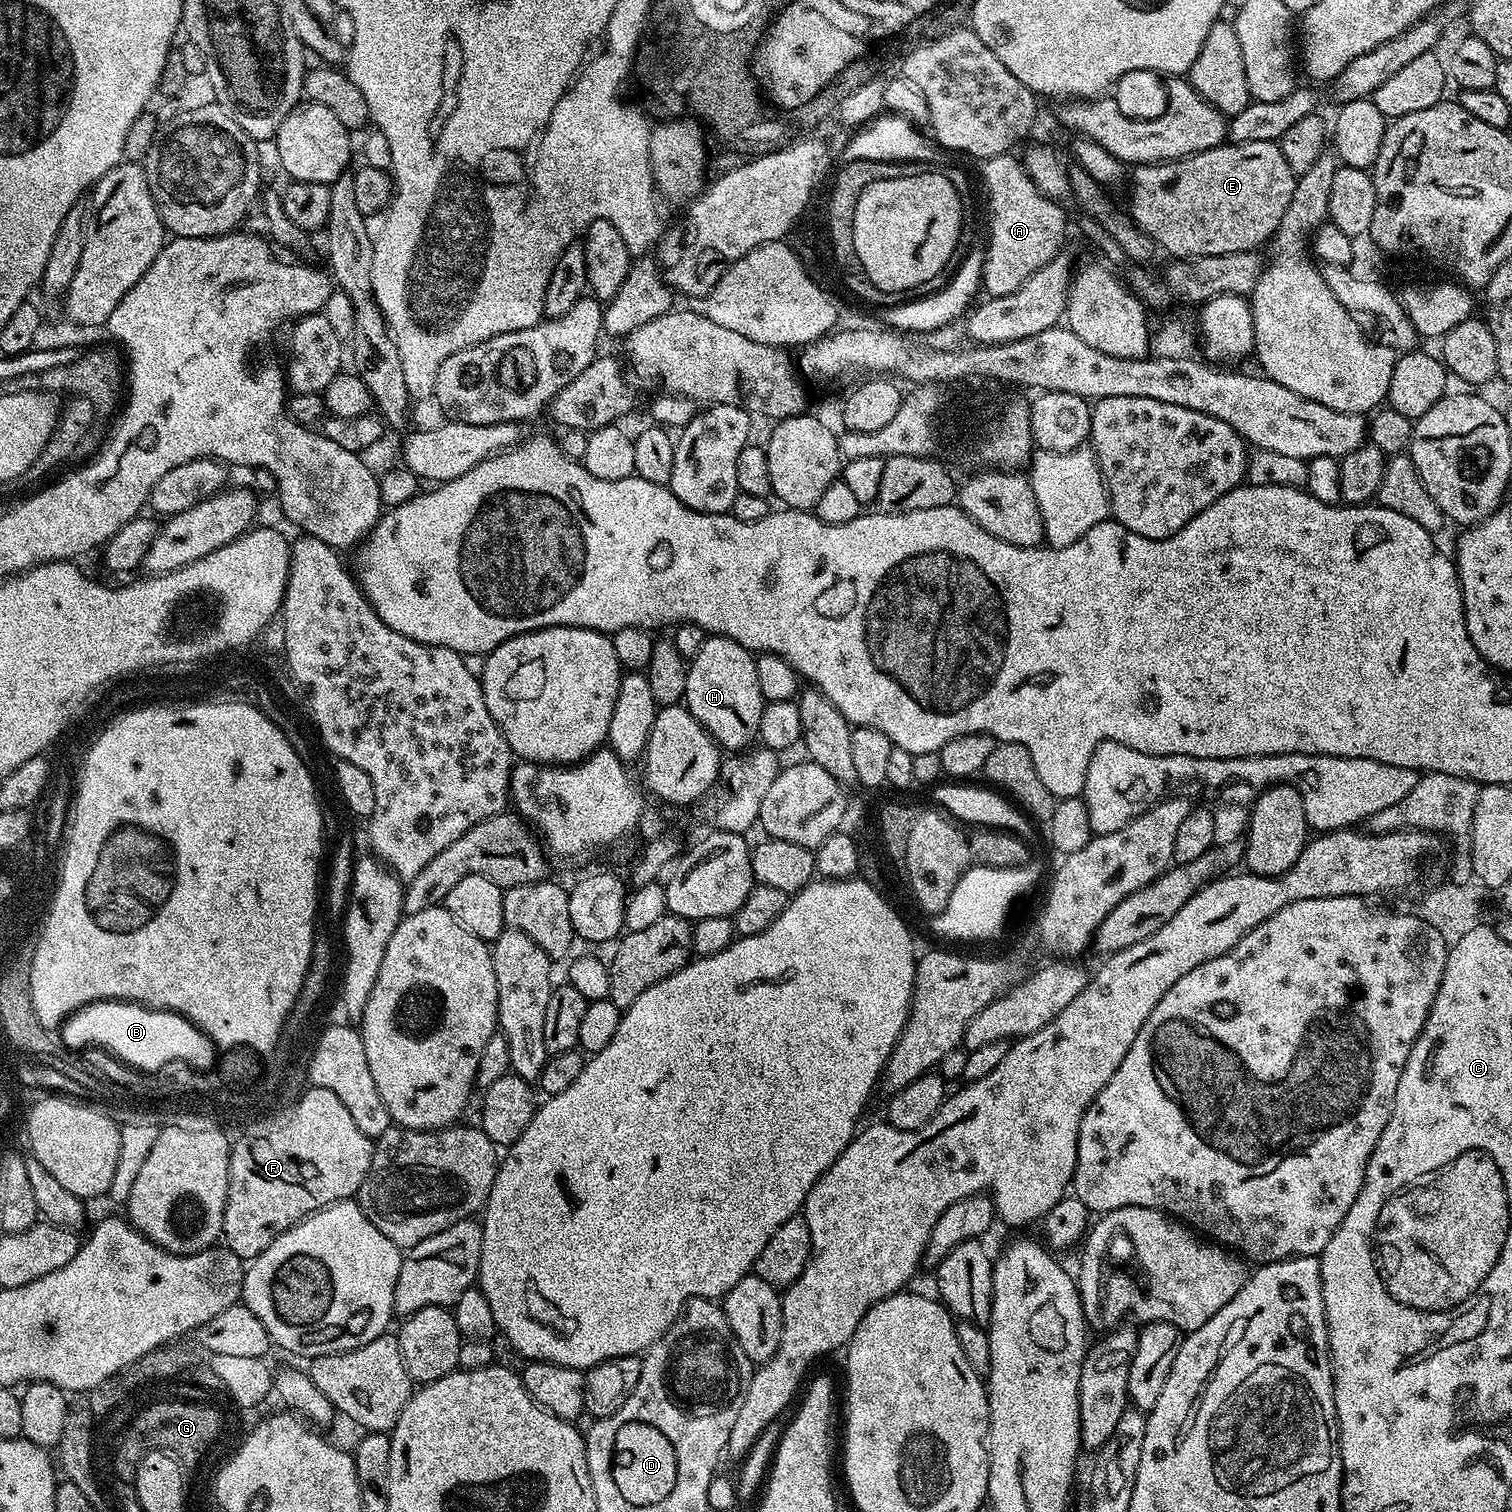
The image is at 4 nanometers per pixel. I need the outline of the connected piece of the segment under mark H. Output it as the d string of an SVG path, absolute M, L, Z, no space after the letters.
M709 635L702 642L702 650L698 650L698 654L691 657L688 664L683 703L686 705L688 712L694 714L694 718L711 734L712 739L716 741L721 749L747 749L749 747L747 744L751 740L755 741L760 735L762 710L766 703L762 690L758 690L756 656L730 638Z

